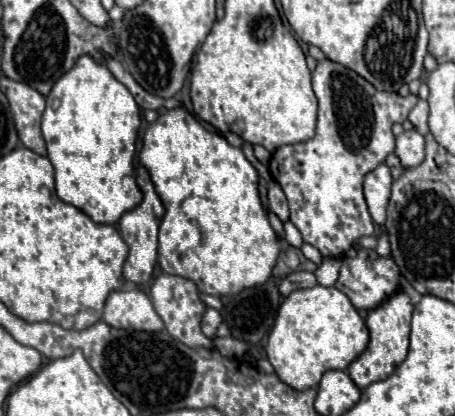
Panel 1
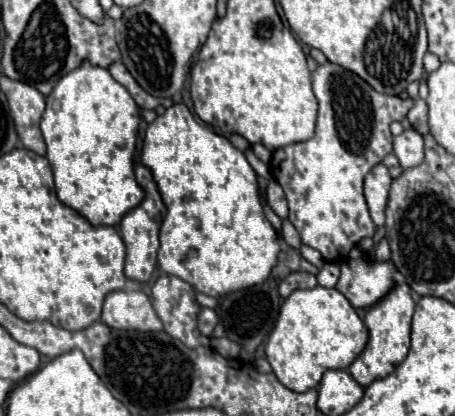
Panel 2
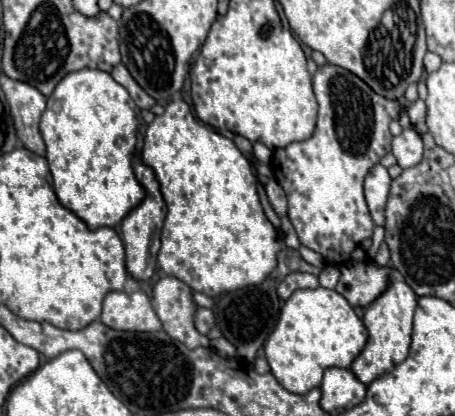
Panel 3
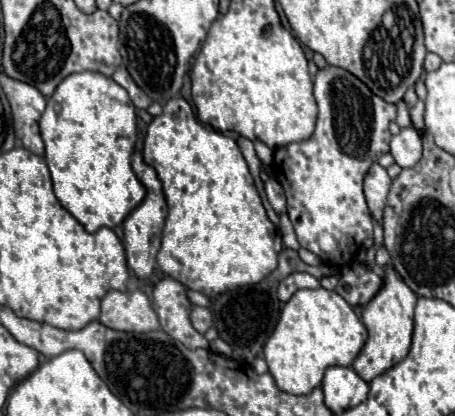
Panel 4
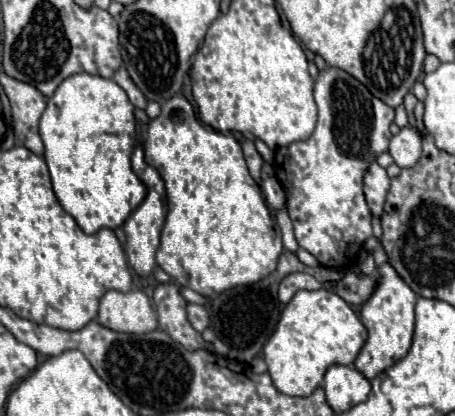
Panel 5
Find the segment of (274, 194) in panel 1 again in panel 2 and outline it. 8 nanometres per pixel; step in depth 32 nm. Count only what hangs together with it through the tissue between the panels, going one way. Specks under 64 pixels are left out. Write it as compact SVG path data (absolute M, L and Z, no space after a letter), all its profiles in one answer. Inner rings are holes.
M270 180L266 194L268 194L268 206L270 206L282 220L288 218L288 204L286 204L286 198L284 198L284 192L282 192L280 184L274 182L274 180Z

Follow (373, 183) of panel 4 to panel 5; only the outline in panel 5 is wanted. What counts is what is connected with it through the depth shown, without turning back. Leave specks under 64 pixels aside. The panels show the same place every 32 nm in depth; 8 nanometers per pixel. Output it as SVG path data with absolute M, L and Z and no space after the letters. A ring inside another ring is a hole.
M372 162L364 176L364 196L366 196L370 212L378 218L382 216L388 188L390 188L390 178L388 178L386 170L378 162Z

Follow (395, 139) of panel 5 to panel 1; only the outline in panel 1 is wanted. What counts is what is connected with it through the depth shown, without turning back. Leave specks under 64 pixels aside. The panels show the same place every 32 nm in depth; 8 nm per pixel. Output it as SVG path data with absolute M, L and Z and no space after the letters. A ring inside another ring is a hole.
M406 130L396 138L396 156L404 168L418 166L424 160L424 136L416 130Z

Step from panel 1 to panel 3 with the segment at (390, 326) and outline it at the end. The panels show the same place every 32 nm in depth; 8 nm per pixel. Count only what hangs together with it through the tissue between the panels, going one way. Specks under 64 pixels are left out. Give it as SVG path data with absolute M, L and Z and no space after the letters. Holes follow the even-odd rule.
M390 280L388 290L364 310L364 326L368 328L370 338L360 356L350 366L350 370L362 384L368 386L372 380L388 374L396 364L400 364L408 356L414 308L416 308L416 296L412 288L406 282Z

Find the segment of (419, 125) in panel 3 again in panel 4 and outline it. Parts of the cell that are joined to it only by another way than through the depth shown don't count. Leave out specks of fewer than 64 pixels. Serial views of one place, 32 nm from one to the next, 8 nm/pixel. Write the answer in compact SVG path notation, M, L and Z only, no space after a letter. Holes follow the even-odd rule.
M418 100L412 108L410 108L410 118L412 118L412 124L418 132L424 132L424 102Z

